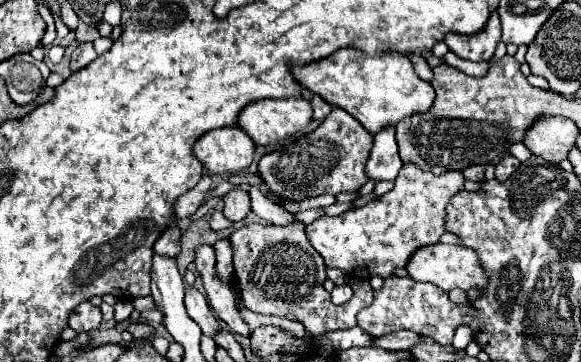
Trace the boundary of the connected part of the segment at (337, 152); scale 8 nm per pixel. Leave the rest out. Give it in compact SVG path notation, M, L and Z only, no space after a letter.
M333 108L331 114L313 132L299 136L281 150L261 156L257 162L257 174L267 184L269 192L287 200L305 200L325 192L357 192L369 178L365 176L365 164L369 150L373 146L373 136L353 120L341 108Z

